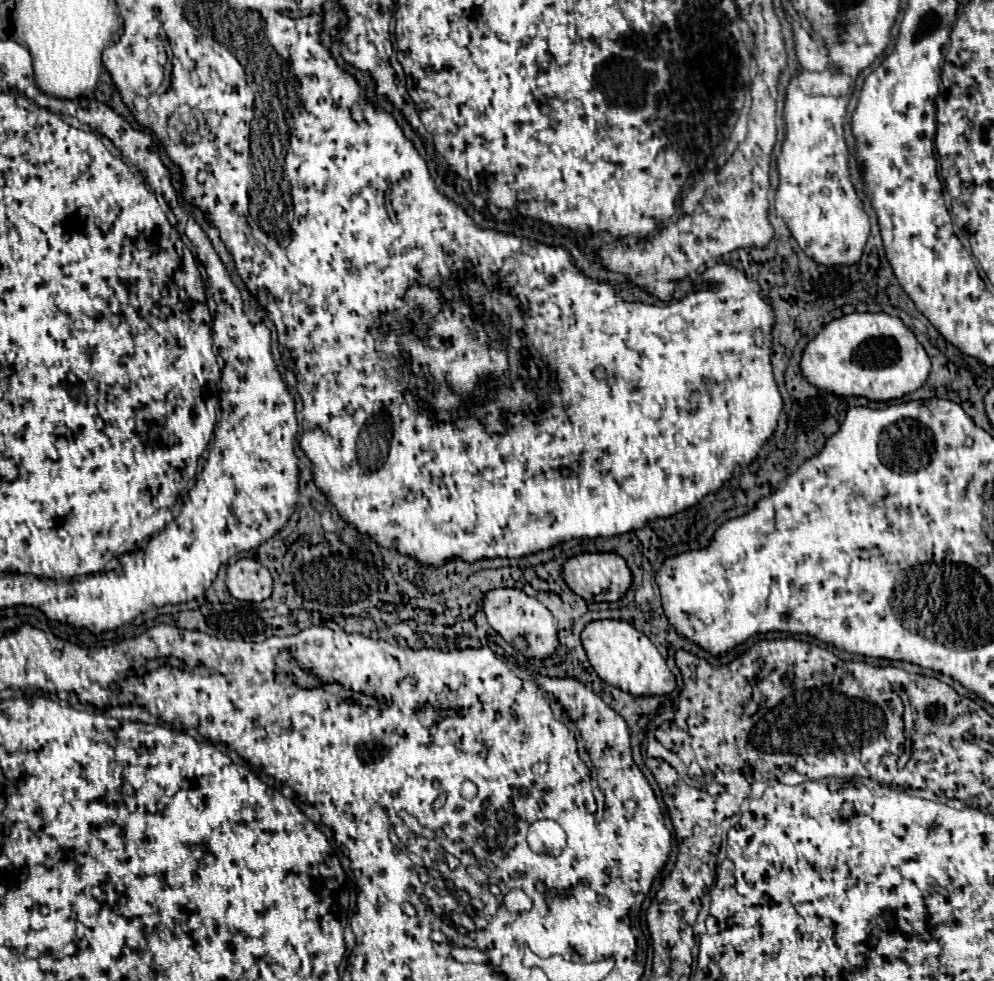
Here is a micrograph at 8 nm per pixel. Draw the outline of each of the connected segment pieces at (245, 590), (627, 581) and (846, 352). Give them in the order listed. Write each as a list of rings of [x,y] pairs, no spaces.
[[[240,558],[228,564],[226,586],[238,600],[262,602],[272,594],[272,576],[260,562],[252,558]]]
[[[612,552],[578,554],[564,564],[564,580],[580,598],[588,602],[618,602],[632,586],[632,572],[626,560]]]
[[[854,312],[826,324],[802,354],[806,380],[836,396],[864,396],[886,402],[918,390],[930,374],[930,358],[914,332],[884,312]]]

